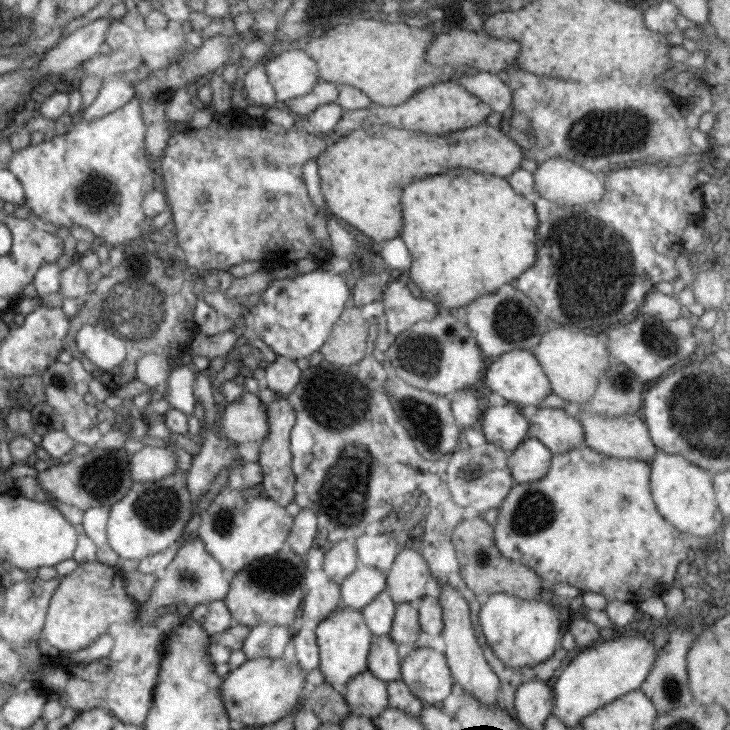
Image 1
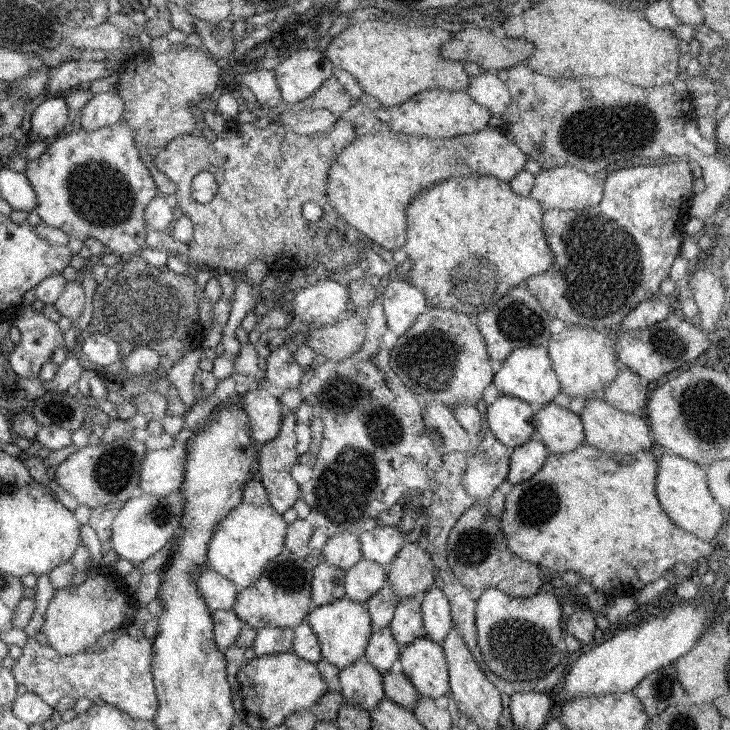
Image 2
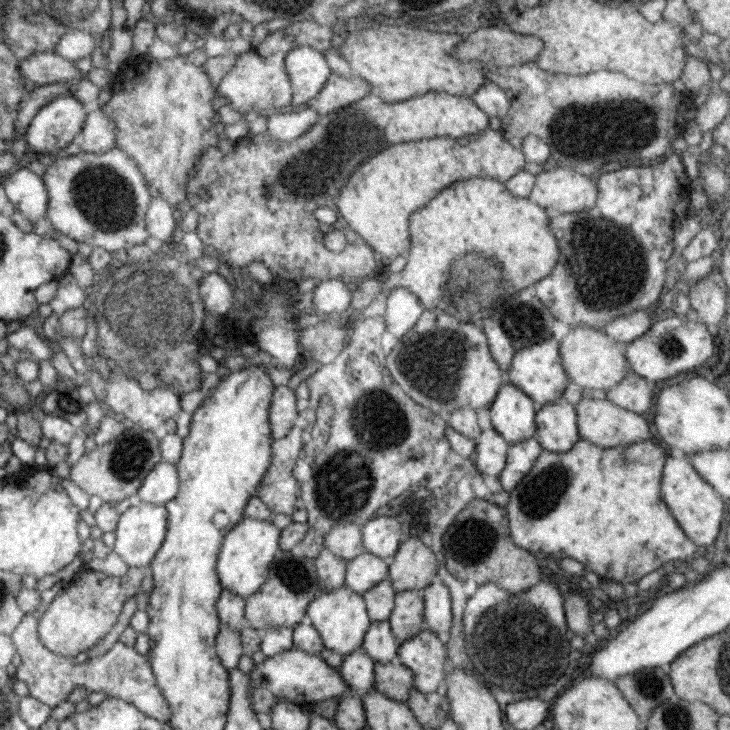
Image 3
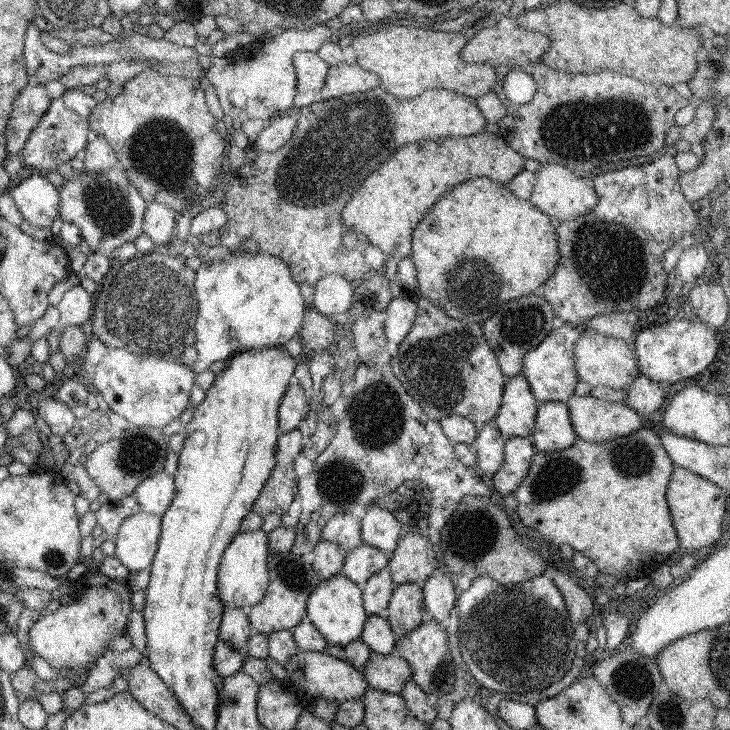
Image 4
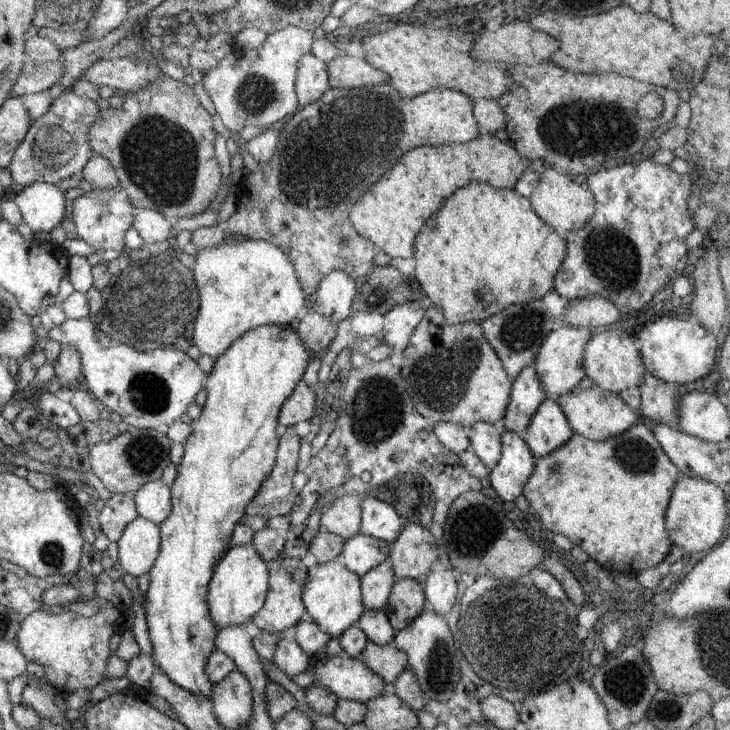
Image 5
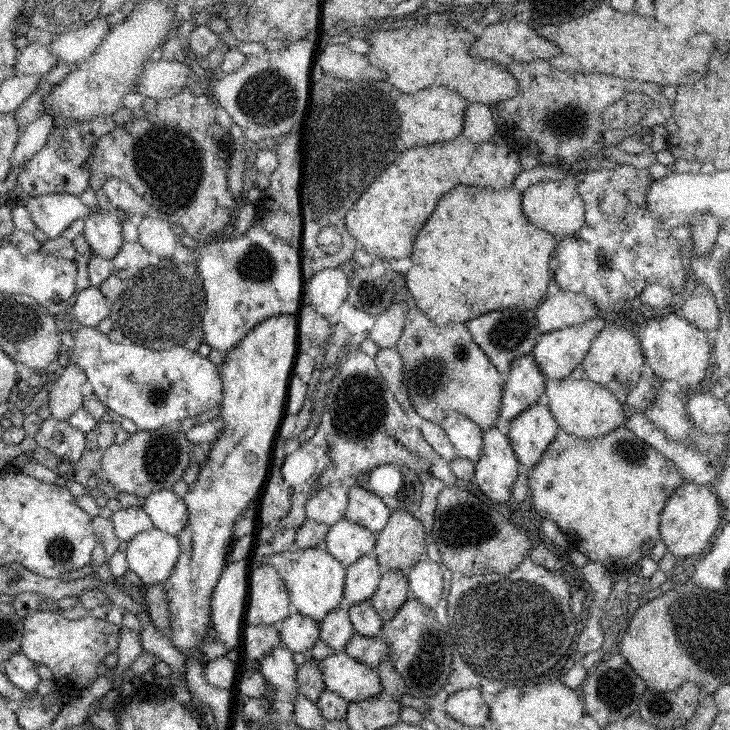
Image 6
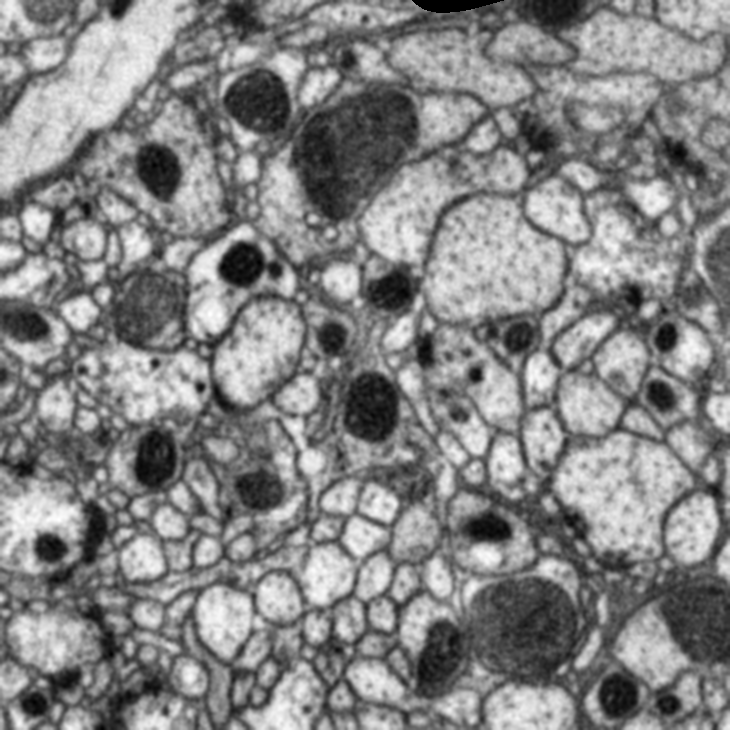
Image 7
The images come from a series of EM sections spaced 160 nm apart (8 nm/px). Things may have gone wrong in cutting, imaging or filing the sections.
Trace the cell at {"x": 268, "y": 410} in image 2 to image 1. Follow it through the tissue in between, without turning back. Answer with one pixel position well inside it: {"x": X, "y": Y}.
{"x": 245, "y": 421}

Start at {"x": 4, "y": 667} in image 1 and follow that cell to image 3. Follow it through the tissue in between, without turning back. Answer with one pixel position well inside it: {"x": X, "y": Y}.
{"x": 122, "y": 672}

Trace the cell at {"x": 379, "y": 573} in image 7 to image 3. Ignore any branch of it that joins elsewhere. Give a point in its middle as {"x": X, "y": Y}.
{"x": 380, "y": 601}

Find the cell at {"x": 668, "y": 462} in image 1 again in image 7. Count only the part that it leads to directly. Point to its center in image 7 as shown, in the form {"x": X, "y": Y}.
{"x": 691, "y": 532}

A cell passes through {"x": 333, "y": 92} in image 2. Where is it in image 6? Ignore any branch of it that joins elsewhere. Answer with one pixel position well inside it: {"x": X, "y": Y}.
{"x": 337, "y": 61}

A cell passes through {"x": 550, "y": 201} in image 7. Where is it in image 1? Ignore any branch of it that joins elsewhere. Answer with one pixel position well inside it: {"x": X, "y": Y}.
{"x": 560, "y": 181}

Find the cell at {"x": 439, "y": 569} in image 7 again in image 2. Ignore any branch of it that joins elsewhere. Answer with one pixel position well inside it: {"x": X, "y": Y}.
{"x": 436, "y": 610}

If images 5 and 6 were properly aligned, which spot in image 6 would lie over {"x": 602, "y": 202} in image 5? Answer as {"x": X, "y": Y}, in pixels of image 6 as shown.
{"x": 595, "y": 201}

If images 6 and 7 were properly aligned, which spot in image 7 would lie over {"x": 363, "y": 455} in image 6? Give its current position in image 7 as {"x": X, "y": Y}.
{"x": 377, "y": 457}

